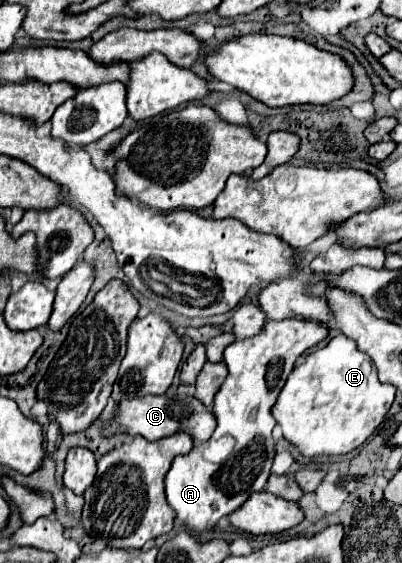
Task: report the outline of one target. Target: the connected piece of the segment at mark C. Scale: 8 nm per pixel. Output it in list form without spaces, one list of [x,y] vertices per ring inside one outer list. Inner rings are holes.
[[[144,396],[144,398],[132,398],[132,400],[124,400],[120,404],[116,404],[114,416],[110,418],[110,422],[104,426],[102,436],[116,436],[116,434],[128,434],[128,436],[142,436],[148,442],[166,438],[168,434],[176,434],[176,432],[188,432],[196,444],[206,442],[210,438],[210,434],[216,428],[216,420],[212,416],[212,410],[206,408],[200,400],[192,398],[192,396]]]

